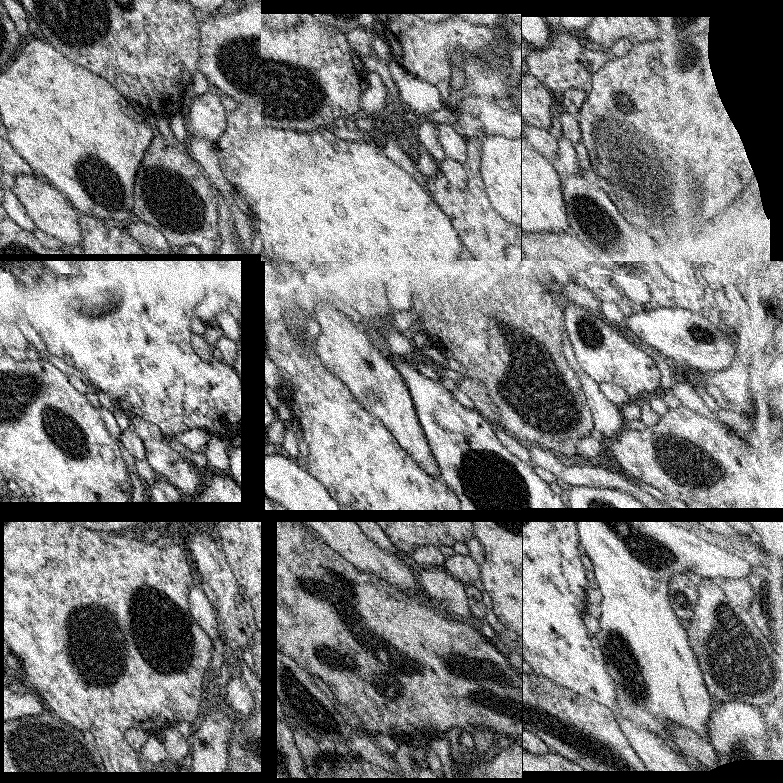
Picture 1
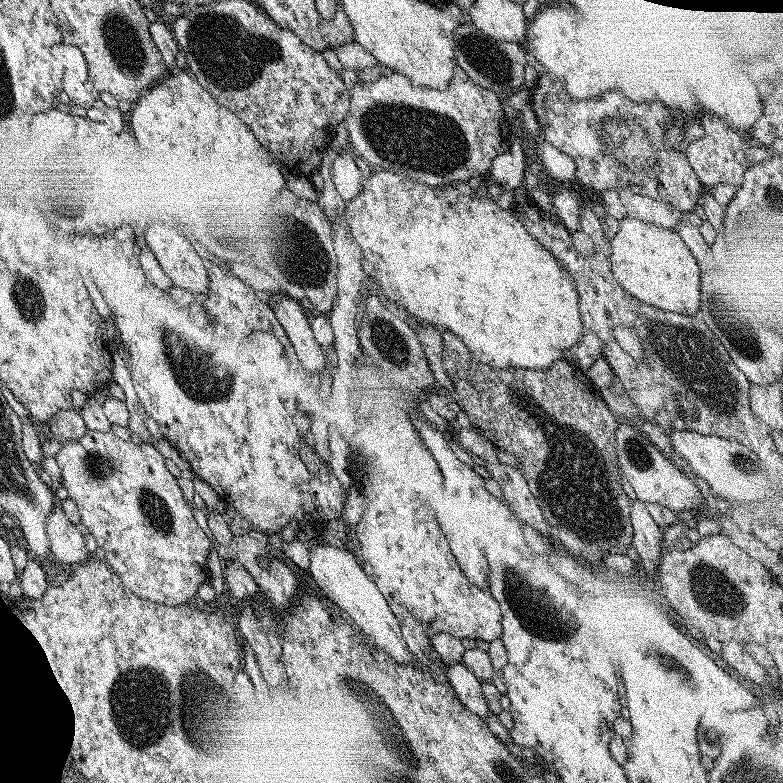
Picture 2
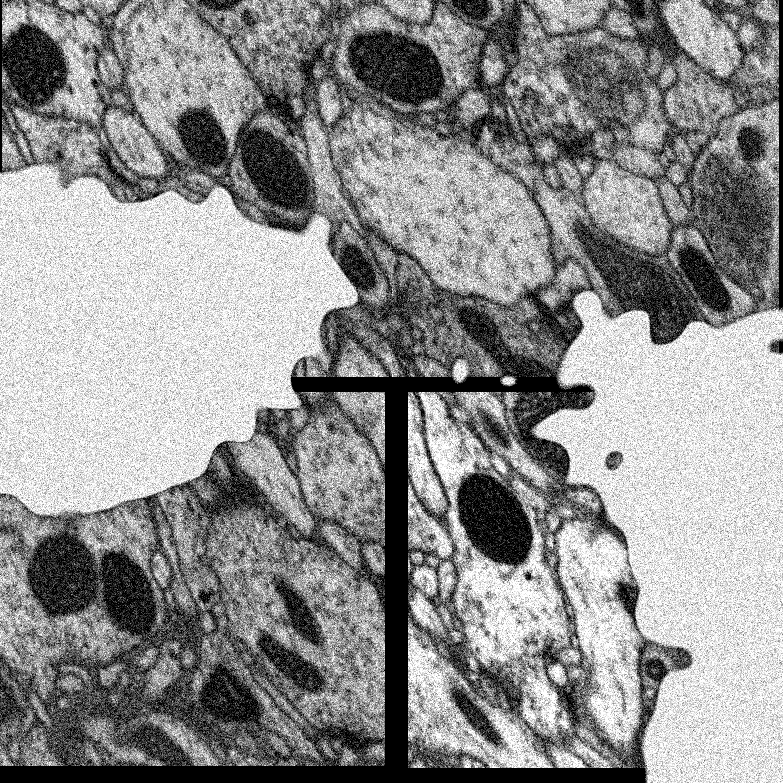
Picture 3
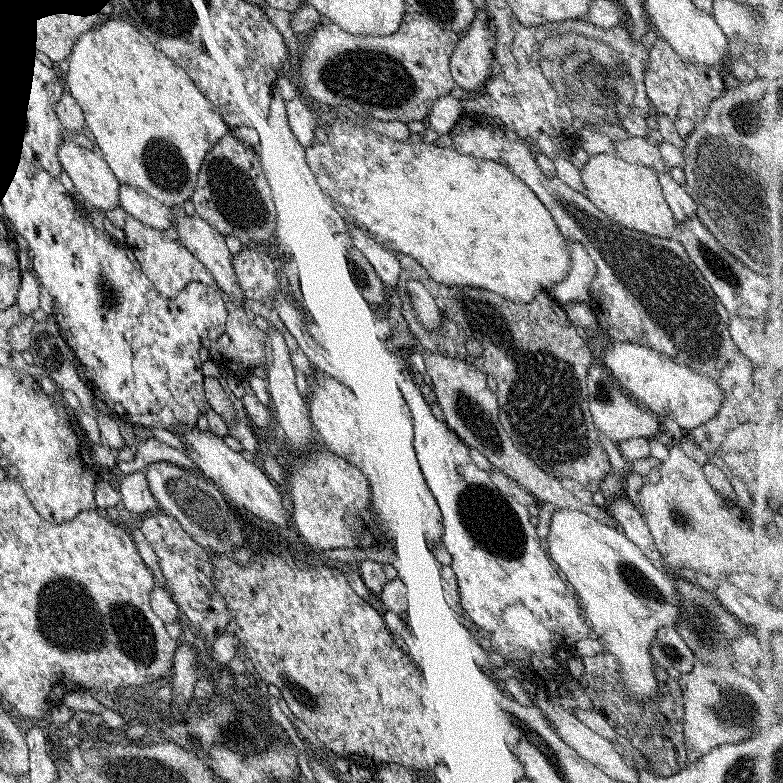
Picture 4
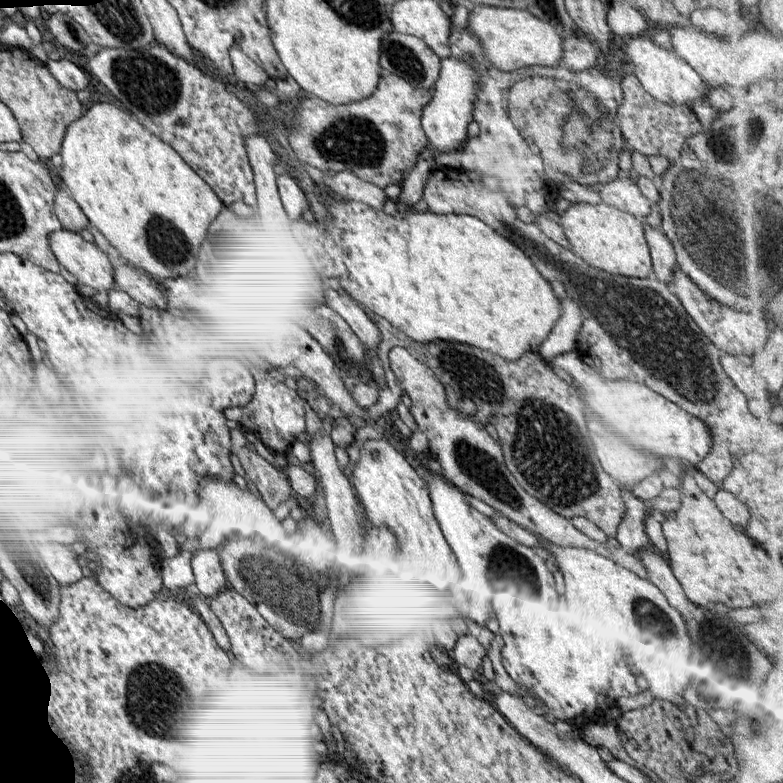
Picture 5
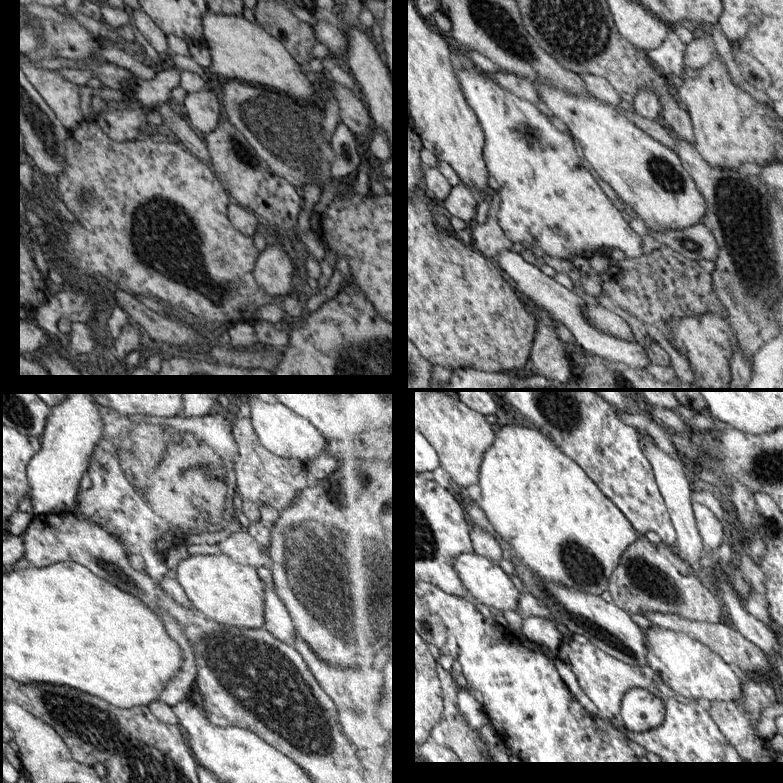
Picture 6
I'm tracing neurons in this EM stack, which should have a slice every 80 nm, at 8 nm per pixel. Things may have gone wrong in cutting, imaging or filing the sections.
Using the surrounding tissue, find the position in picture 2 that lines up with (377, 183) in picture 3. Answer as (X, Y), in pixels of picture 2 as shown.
(405, 259)

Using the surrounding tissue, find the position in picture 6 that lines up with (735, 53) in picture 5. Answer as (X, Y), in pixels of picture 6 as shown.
(343, 399)

